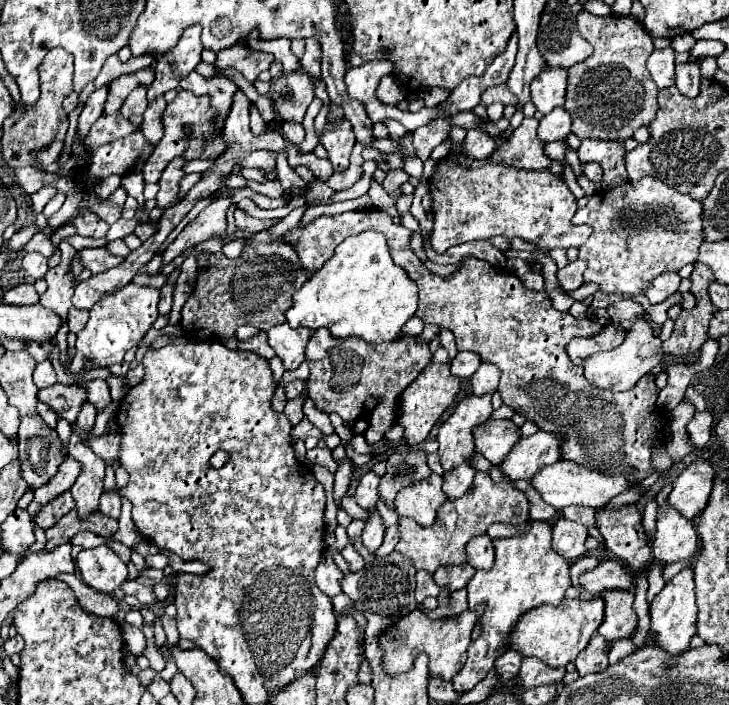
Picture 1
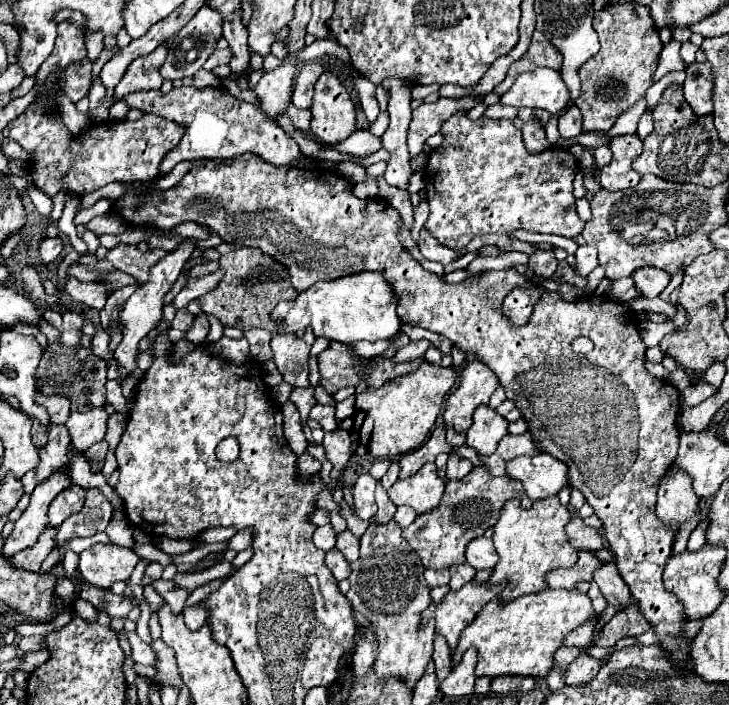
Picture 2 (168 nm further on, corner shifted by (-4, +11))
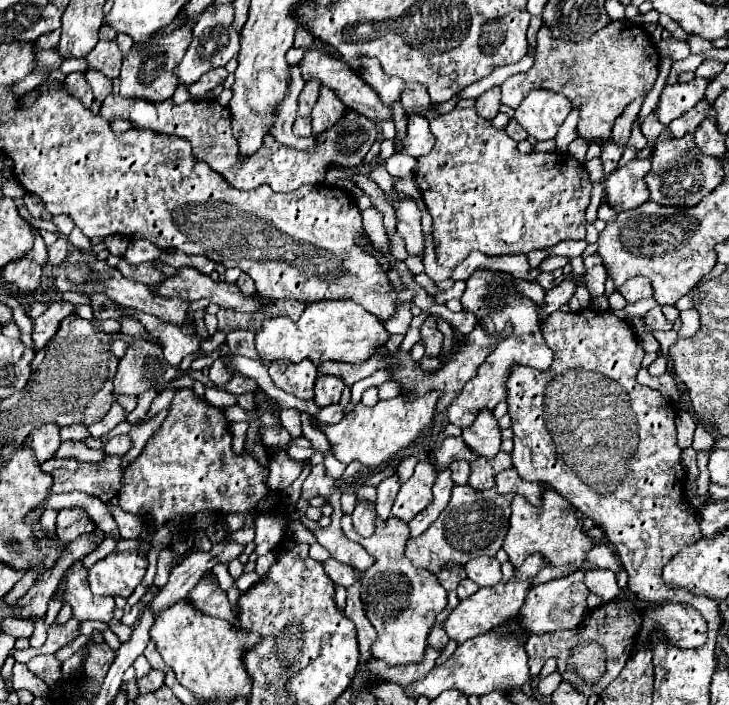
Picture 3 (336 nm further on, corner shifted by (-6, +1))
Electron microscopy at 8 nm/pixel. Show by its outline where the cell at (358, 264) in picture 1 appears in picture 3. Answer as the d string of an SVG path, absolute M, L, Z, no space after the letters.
M330 300L330 302L314 302L308 304L304 314L298 322L292 322L290 318L268 318L260 332L256 332L256 350L260 360L272 364L272 362L284 362L280 364L280 370L286 370L286 364L296 364L300 360L312 360L314 364L320 362L350 362L360 364L368 360L374 350L382 344L386 344L390 334L386 332L384 324L366 312L360 304L352 300Z

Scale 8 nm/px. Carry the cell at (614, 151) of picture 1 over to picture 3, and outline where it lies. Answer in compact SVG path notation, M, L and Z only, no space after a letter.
M630 160L624 168L606 176L606 202L616 210L634 210L650 200L644 176L650 172L650 160Z

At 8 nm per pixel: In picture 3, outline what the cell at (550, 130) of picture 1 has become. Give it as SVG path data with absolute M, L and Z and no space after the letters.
M576 138L570 146L568 146L568 154L570 156L574 156L574 158L578 158L578 162L586 162L586 150L588 150L588 146L590 146L590 142L586 142L586 140L582 140L582 138Z

